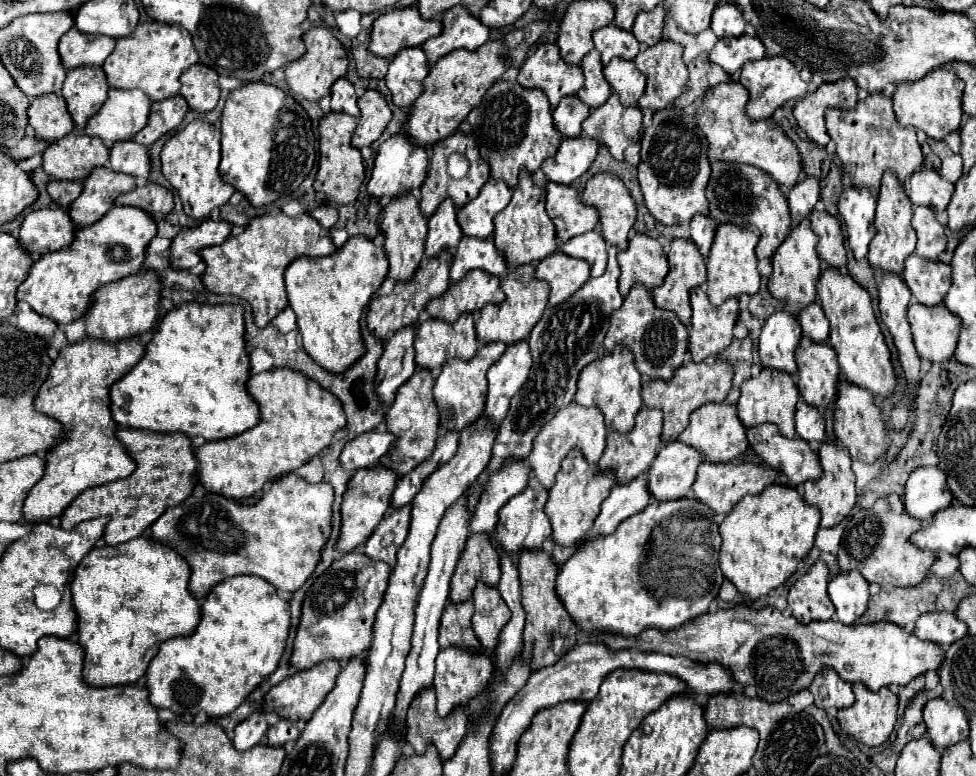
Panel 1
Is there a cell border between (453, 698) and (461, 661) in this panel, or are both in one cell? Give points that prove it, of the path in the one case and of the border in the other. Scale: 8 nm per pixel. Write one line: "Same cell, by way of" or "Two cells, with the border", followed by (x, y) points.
Same cell, by way of (459, 696), (469, 682)

